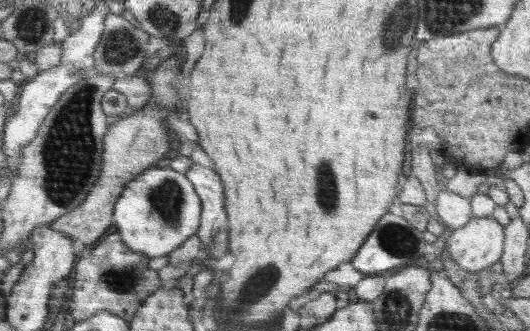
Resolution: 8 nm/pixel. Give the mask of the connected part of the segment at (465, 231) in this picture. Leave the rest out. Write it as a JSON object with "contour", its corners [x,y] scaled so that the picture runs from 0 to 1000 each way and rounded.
{"contour":[[[891,656],[879,683],[845,698],[836,734],[851,792],[879,831],[902,831],[940,795],[953,755],[953,689],[930,656]]]}

